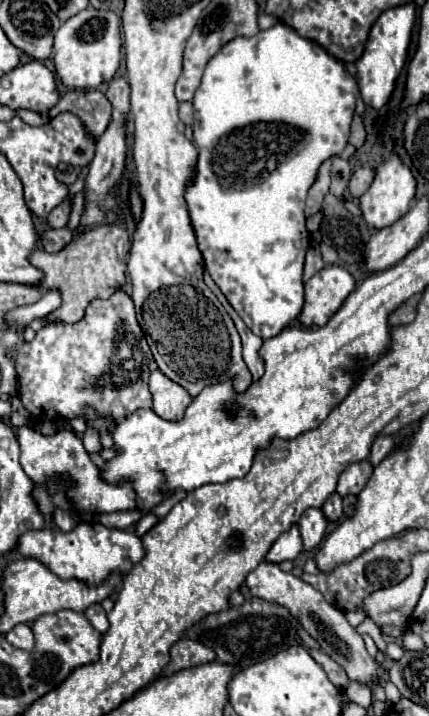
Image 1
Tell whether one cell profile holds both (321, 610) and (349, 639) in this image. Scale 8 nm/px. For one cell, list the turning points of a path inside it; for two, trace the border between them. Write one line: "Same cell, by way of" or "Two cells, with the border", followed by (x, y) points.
Same cell, by way of (334, 625)

